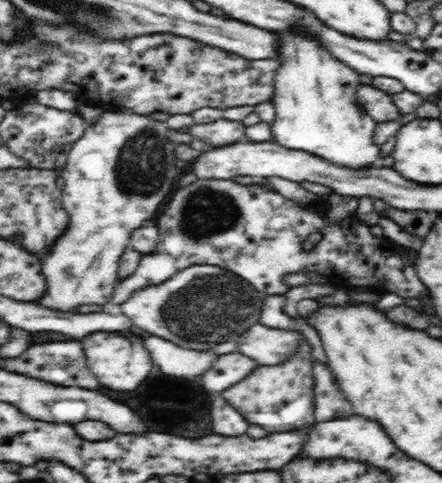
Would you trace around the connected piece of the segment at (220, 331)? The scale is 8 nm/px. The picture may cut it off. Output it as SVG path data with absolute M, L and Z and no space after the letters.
M190 266L158 286L136 290L120 306L134 328L189 349L202 349L246 334L250 326L259 322L265 298L265 293L225 267Z

